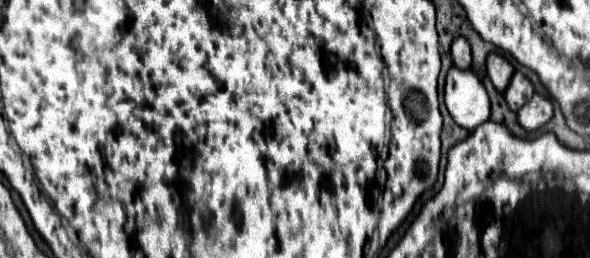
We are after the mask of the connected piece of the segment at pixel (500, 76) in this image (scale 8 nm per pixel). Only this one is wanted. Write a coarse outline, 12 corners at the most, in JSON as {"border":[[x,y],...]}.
{"border":[[490,54],[486,66],[494,88],[504,92],[514,74],[500,54]]}

